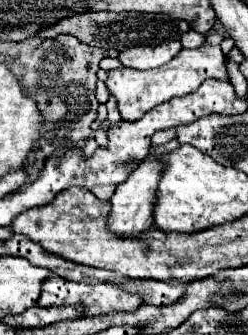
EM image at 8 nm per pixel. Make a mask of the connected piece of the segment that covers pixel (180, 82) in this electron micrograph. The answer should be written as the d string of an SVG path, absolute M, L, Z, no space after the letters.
M205 43L199 49L181 49L167 65L163 65L159 69L147 69L147 71L129 69L129 67L113 69L113 71L109 71L105 85L117 99L121 119L135 121L135 119L141 119L149 109L153 109L159 103L165 103L173 97L192 93L207 79L229 81L229 73L227 73L225 63L227 63L227 57L223 55L221 47Z

